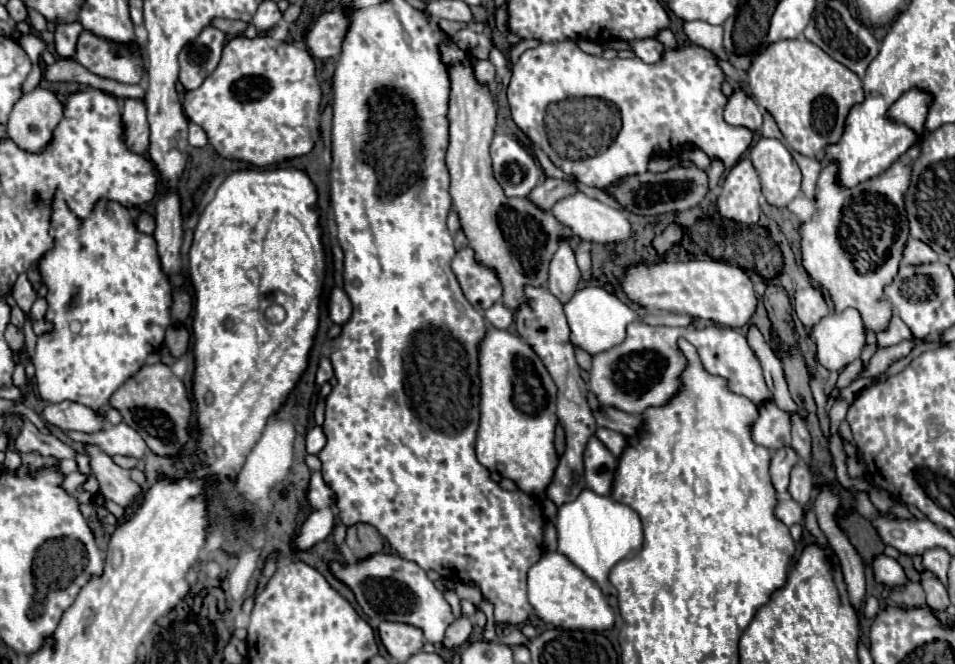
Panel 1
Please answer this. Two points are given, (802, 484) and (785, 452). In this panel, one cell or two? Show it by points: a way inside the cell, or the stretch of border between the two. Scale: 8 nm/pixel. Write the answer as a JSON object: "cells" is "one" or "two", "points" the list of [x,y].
{"cells":"two","points":[[786,495],[789,485],[790,473],[792,472],[792,469],[800,461]]}

